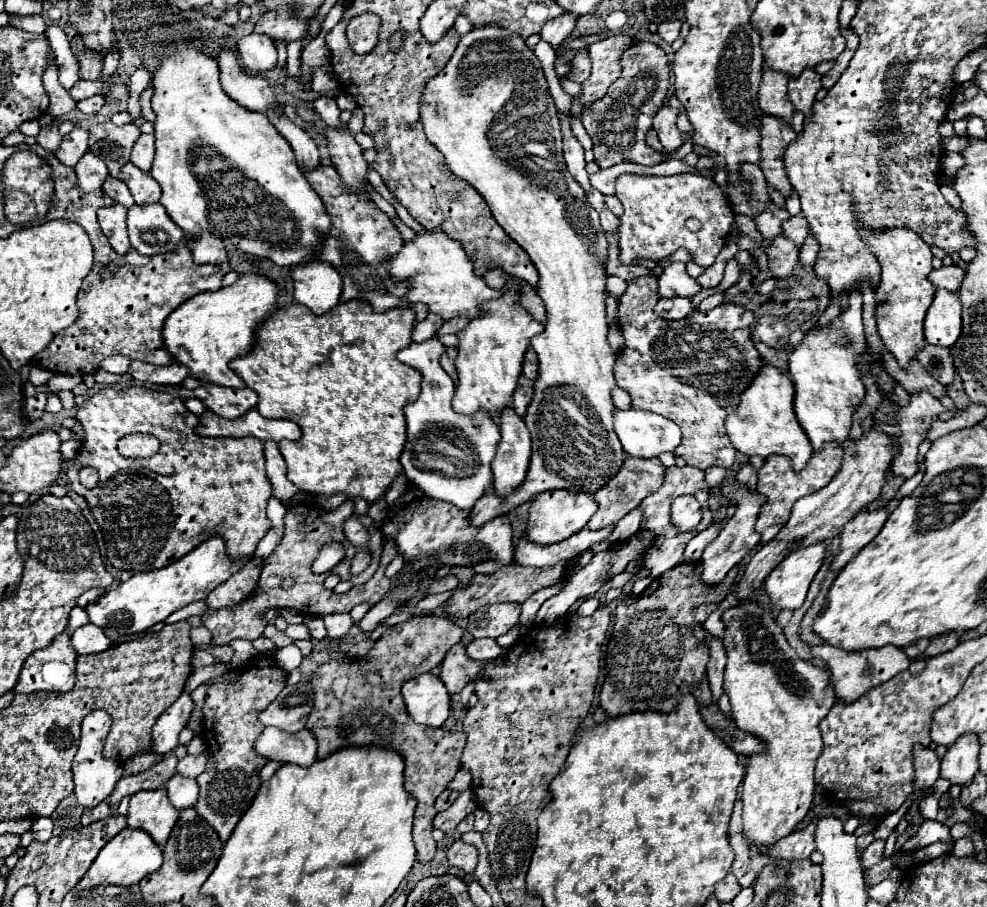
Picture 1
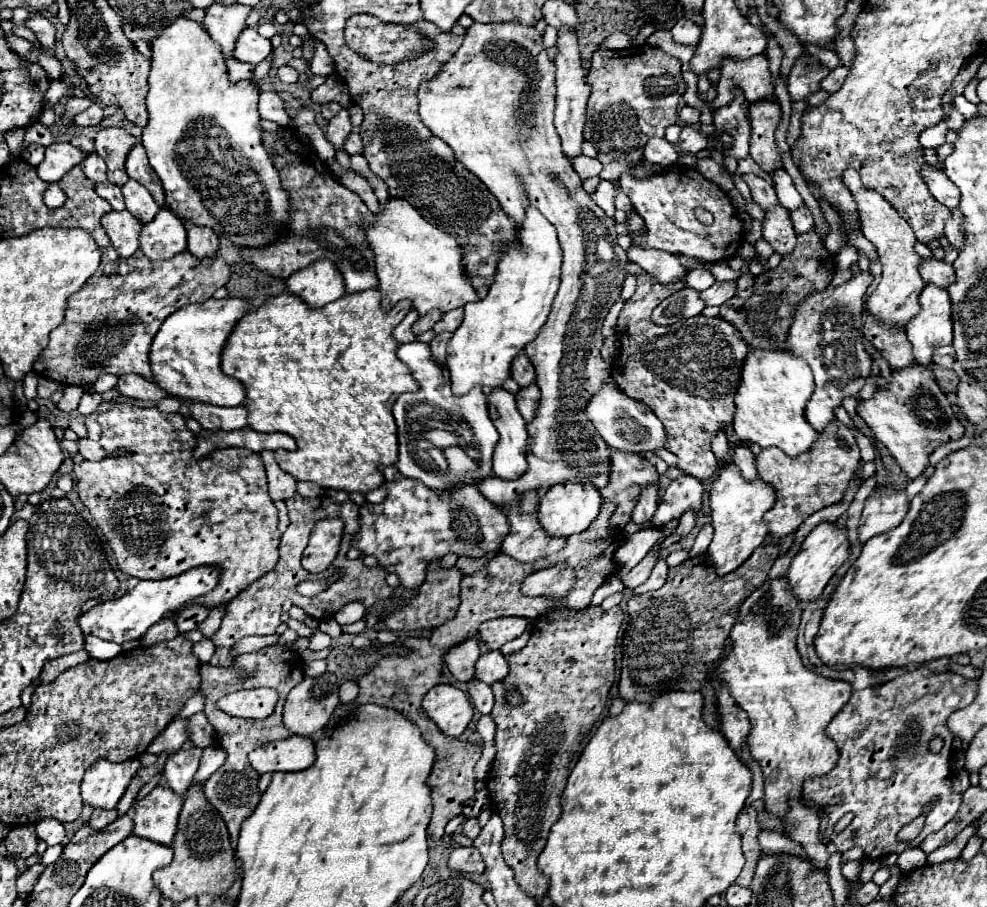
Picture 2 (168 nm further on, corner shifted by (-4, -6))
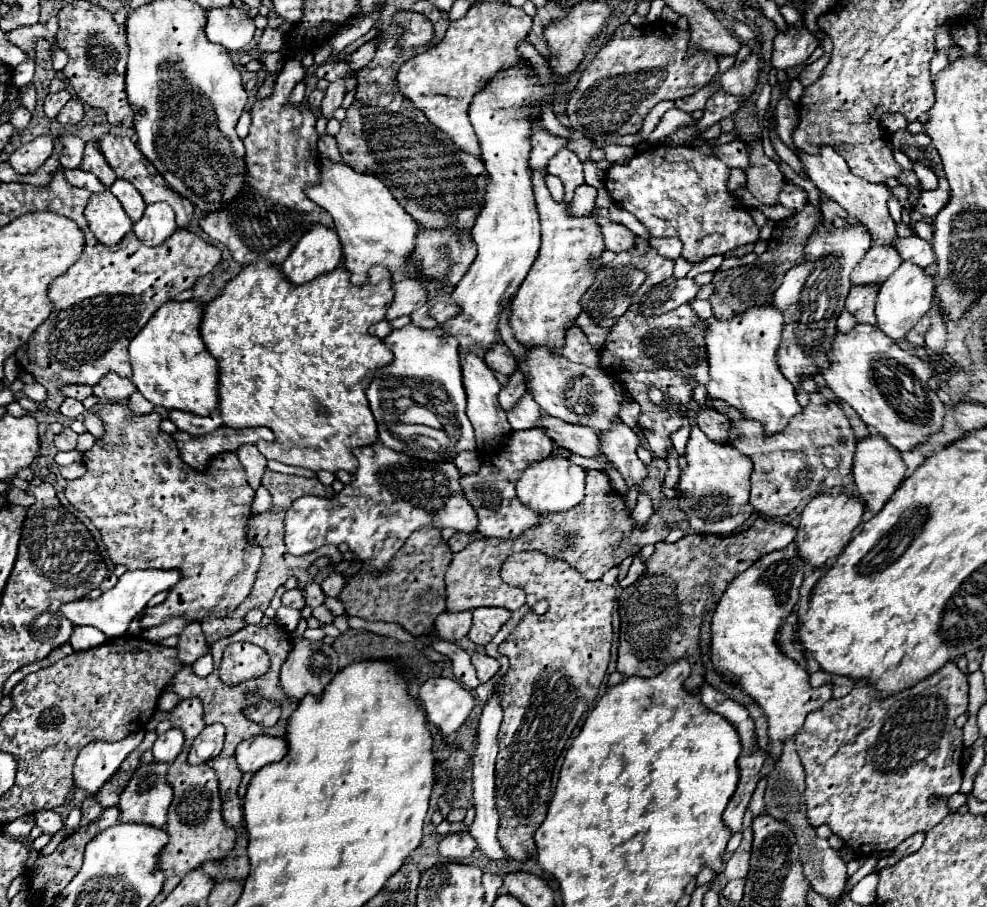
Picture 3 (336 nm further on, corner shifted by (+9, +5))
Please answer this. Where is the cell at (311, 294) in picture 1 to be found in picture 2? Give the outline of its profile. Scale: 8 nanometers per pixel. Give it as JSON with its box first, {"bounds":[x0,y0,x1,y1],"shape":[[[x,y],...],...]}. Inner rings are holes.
{"bounds":[287,259,345,307],"shape":[[[319,259],[319,263],[309,263],[305,269],[295,271],[287,279],[287,289],[311,307],[323,307],[345,295],[343,275],[329,259]]]}

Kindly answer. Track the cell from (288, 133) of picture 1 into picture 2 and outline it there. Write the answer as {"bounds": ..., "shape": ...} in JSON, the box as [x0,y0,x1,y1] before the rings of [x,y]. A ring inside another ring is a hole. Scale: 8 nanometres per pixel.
{"bounds":[259,91,291,127],"shape":[[[263,91],[259,96],[259,115],[263,119],[275,121],[279,127],[289,127],[291,117],[287,115],[281,97],[275,91]]]}

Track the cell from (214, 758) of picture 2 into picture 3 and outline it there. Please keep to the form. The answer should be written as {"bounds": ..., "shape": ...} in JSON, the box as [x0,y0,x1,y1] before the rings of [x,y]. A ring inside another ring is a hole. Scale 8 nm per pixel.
{"bounds":[188,724,224,764],"shape":[[[210,724],[204,728],[202,734],[196,736],[190,752],[188,752],[188,764],[202,764],[212,760],[220,754],[224,746],[224,728],[222,724]]]}

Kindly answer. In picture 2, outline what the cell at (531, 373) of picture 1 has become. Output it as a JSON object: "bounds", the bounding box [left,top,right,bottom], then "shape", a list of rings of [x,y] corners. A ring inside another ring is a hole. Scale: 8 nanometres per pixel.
{"bounds":[511,353,535,387],"shape":[[[519,353],[513,363],[511,363],[511,379],[515,379],[519,383],[519,387],[527,387],[535,381],[535,369],[531,365],[531,361],[527,359],[525,353]]]}

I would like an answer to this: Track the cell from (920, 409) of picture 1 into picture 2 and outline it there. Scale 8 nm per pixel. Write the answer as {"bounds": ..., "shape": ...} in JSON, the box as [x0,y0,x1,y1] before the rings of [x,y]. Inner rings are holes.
{"bounds":[857,361,965,479],"shape":[[[915,361],[915,363],[911,363],[911,367],[905,367],[905,369],[899,369],[899,371],[893,369],[891,381],[885,381],[883,377],[877,377],[875,385],[877,385],[877,389],[875,389],[875,395],[871,399],[865,399],[865,401],[859,399],[857,415],[869,425],[873,435],[891,451],[891,455],[895,457],[895,461],[901,465],[901,469],[905,471],[905,475],[909,479],[919,477],[927,469],[929,455],[939,445],[943,445],[947,441],[961,439],[965,435],[965,429],[963,429],[961,421],[955,417],[955,413],[951,409],[951,403],[947,401],[945,393],[939,389],[933,371],[921,367],[921,363]]]}

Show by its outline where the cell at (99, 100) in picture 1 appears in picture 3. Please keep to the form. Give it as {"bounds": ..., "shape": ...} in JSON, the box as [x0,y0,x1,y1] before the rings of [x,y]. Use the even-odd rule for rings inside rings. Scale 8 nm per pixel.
{"bounds":[56,98,84,124],"shape":[[[72,98],[72,100],[66,102],[66,106],[62,108],[62,112],[56,116],[56,120],[62,122],[62,124],[78,124],[82,120],[82,116],[84,116],[82,102],[76,100],[76,98]]]}

